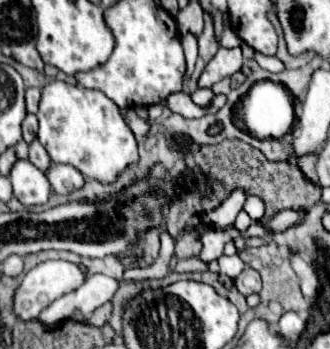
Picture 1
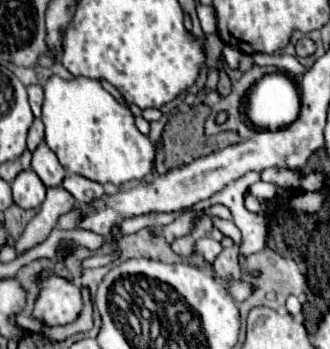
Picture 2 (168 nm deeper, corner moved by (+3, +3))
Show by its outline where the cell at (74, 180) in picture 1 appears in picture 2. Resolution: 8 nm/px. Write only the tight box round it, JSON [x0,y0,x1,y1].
[61,175,105,205]

